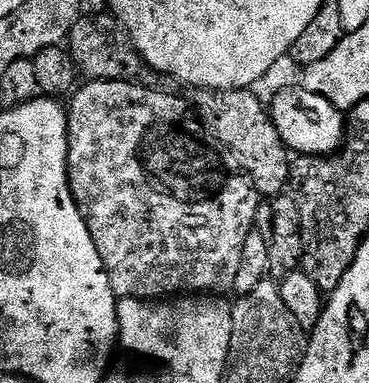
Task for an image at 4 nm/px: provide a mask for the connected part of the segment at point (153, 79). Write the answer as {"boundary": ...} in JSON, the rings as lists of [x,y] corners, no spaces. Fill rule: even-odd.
{"boundary":[[[81,17],[70,31],[67,48],[77,63],[78,70],[90,80],[97,81],[134,81],[162,94],[180,96],[184,85],[175,78],[166,76],[148,67],[132,46],[124,41],[111,39],[93,20]]]}

